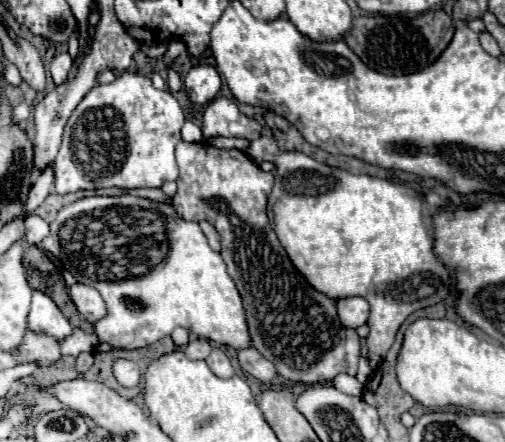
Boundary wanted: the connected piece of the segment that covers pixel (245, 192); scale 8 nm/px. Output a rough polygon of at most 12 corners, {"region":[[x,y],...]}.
{"region":[[180,141],[172,205],[206,219],[252,345],[282,377],[356,375],[362,343],[288,259],[274,173]]}

